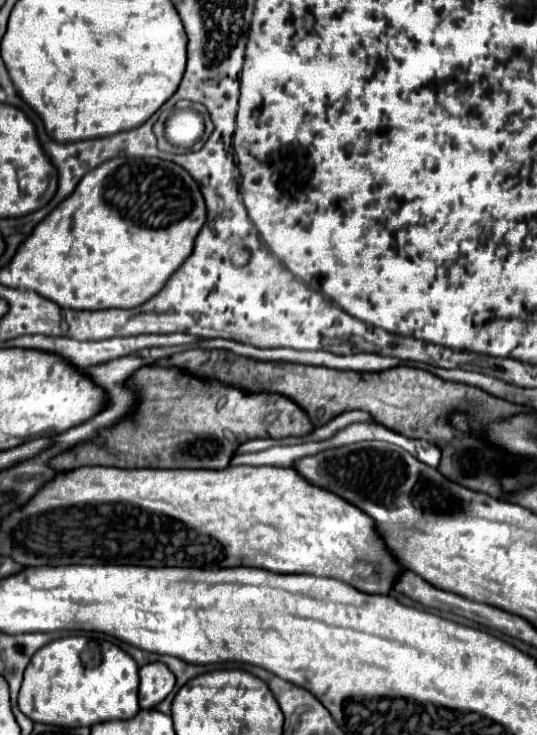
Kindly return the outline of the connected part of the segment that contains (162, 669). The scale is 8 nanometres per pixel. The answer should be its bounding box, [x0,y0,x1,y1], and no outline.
[140,662,176,708]

